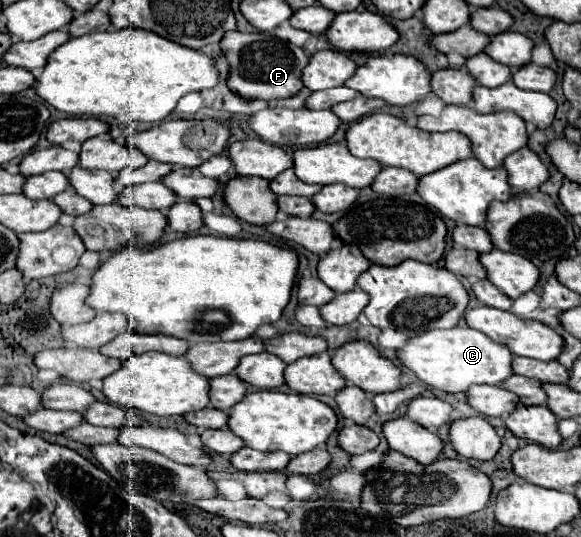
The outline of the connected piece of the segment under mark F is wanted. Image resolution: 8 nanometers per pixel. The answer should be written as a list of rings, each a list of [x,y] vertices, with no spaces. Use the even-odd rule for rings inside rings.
[[[225,32],[221,38],[221,52],[229,62],[227,86],[235,90],[243,98],[259,98],[259,100],[275,100],[289,98],[297,94],[301,86],[301,70],[309,64],[309,56],[303,48],[297,48],[289,42],[273,38],[265,32]]]

